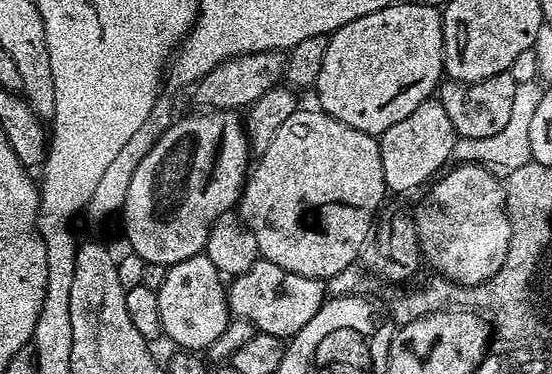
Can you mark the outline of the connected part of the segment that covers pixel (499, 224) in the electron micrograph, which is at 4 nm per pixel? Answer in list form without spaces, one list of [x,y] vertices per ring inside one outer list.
[[[459,163],[446,170],[431,186],[425,199],[413,209],[424,260],[441,274],[461,285],[479,284],[495,273],[513,243],[513,223],[505,209],[502,180],[484,165]]]

